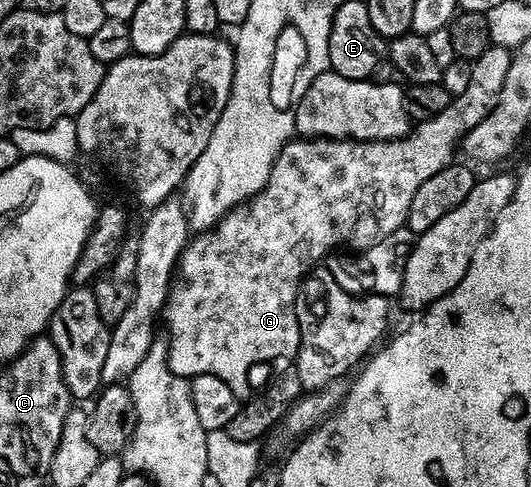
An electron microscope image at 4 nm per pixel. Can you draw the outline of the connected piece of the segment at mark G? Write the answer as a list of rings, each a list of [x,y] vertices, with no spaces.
[[[498,44],[490,46],[479,54],[477,60],[472,61],[471,80],[467,85],[467,90],[463,94],[450,99],[447,110],[442,110],[440,114],[435,114],[435,118],[420,121],[416,125],[415,131],[408,136],[400,136],[398,140],[326,140],[324,138],[293,138],[288,144],[281,148],[281,154],[273,164],[273,169],[269,175],[269,180],[265,184],[265,189],[257,193],[252,200],[246,200],[238,208],[233,208],[224,218],[211,229],[202,231],[194,235],[185,246],[181,259],[175,269],[175,283],[170,287],[169,299],[165,302],[163,309],[163,324],[169,327],[167,339],[169,341],[169,365],[175,374],[186,378],[198,378],[201,375],[214,375],[221,378],[223,382],[231,388],[235,398],[240,402],[249,399],[251,387],[249,388],[249,375],[253,372],[256,364],[265,364],[268,360],[285,360],[296,357],[297,349],[303,344],[303,324],[297,321],[297,287],[301,284],[301,279],[328,254],[332,248],[337,248],[353,232],[353,227],[361,220],[361,215],[368,210],[372,204],[385,204],[385,228],[392,230],[394,228],[406,227],[409,218],[409,207],[411,198],[415,198],[415,190],[427,182],[434,174],[439,174],[448,164],[454,163],[455,156],[453,151],[458,151],[459,145],[464,141],[465,135],[491,110],[497,105],[499,92],[503,90],[503,82],[507,79],[508,67],[511,66],[513,52],[508,48]]]

